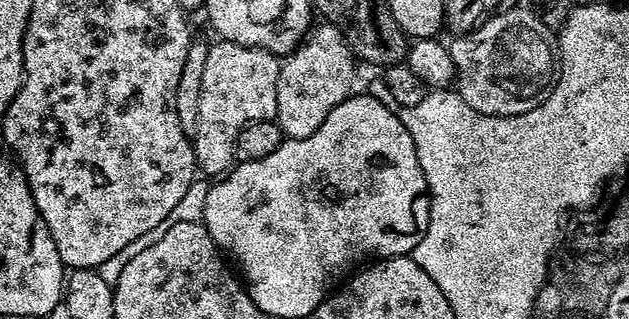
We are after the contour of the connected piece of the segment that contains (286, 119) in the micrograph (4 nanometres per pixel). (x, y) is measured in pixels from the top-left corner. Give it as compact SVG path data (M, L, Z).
M328 22L312 27L304 43L280 63L277 78L277 114L275 120L284 137L292 140L309 138L325 118L329 110L352 95L355 84L357 59L347 45L346 38Z

